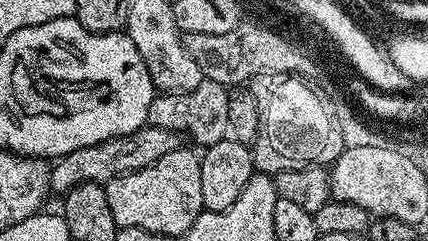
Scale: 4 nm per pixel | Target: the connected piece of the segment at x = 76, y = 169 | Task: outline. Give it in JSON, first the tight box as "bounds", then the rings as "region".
{"bounds":[49,125,182,193],"region":[[[146,125],[130,135],[108,139],[99,145],[87,145],[87,149],[75,149],[75,153],[67,153],[50,166],[49,190],[64,193],[80,183],[110,183],[115,177],[155,165],[159,157],[167,157],[167,153],[178,150],[182,143],[182,136],[173,131]]]}

